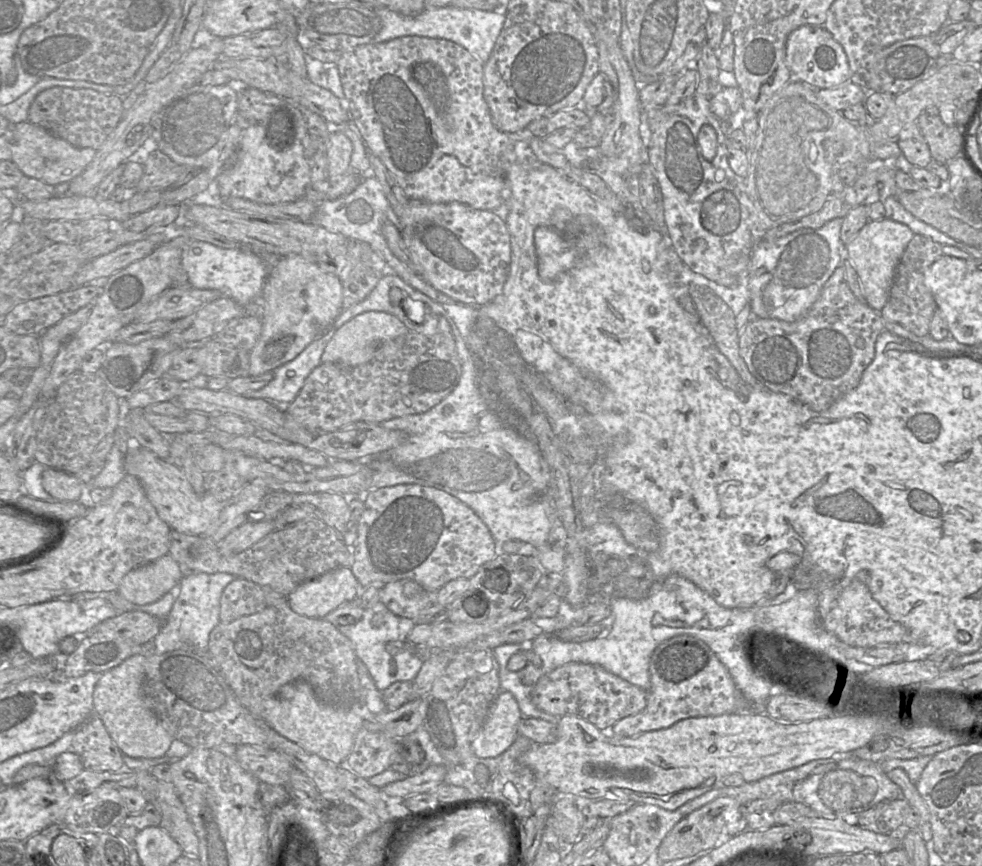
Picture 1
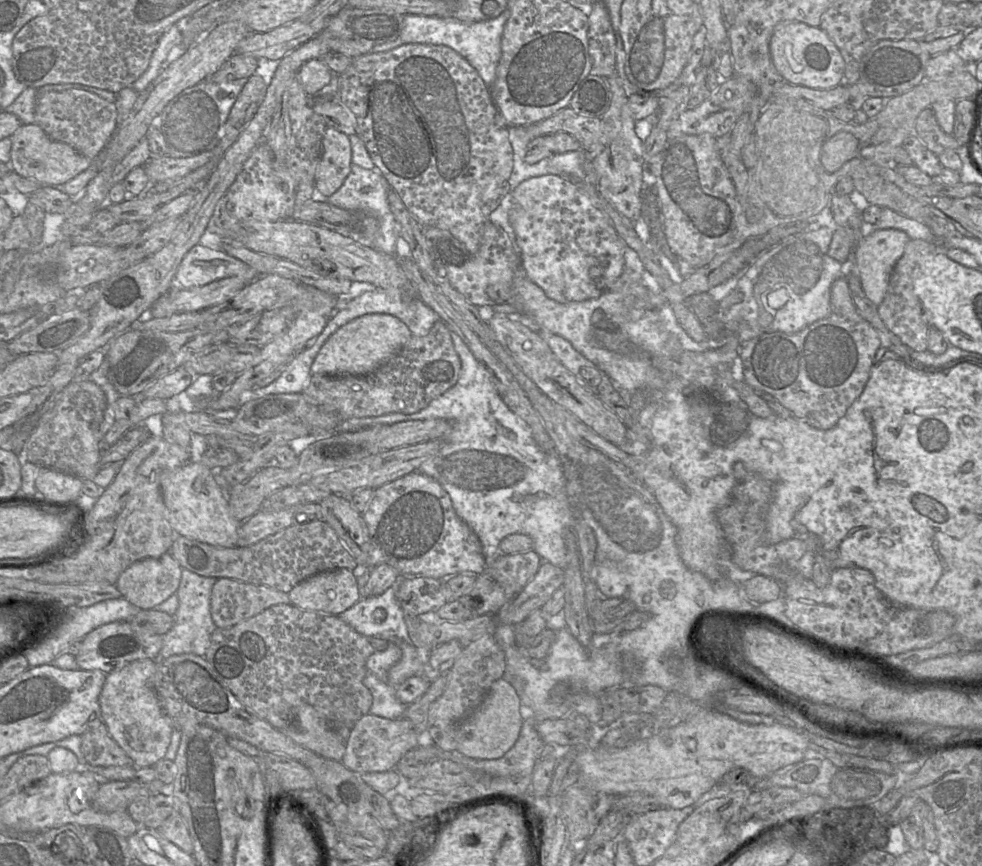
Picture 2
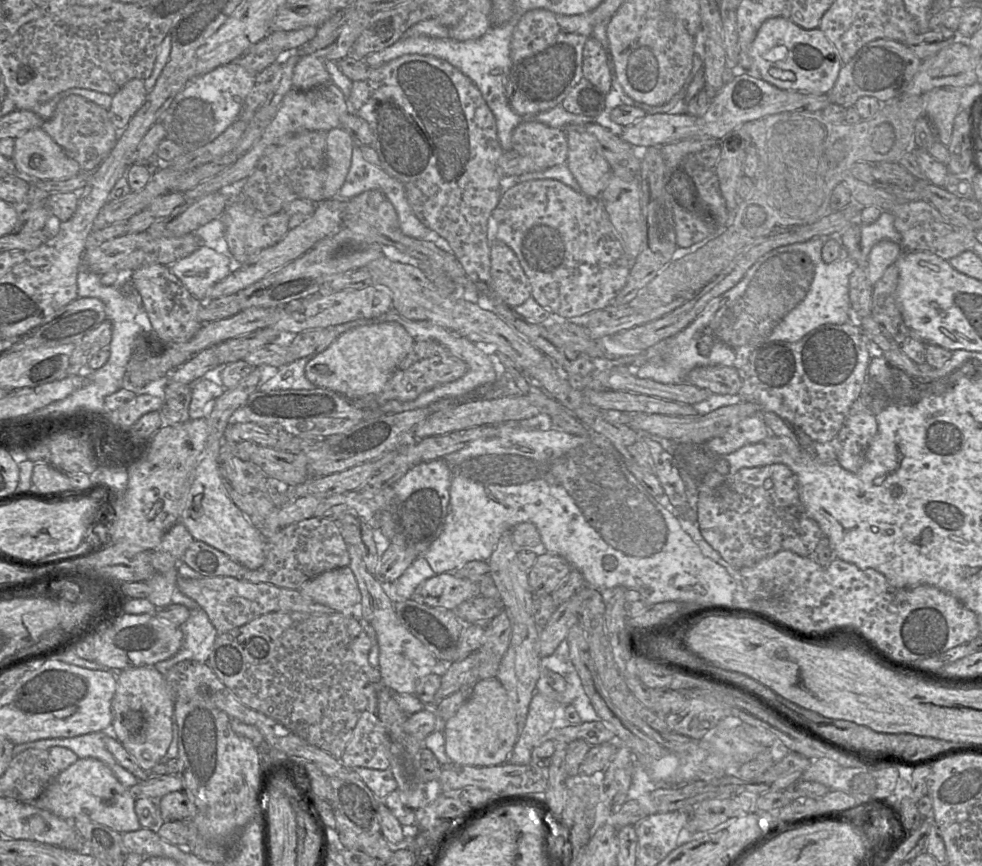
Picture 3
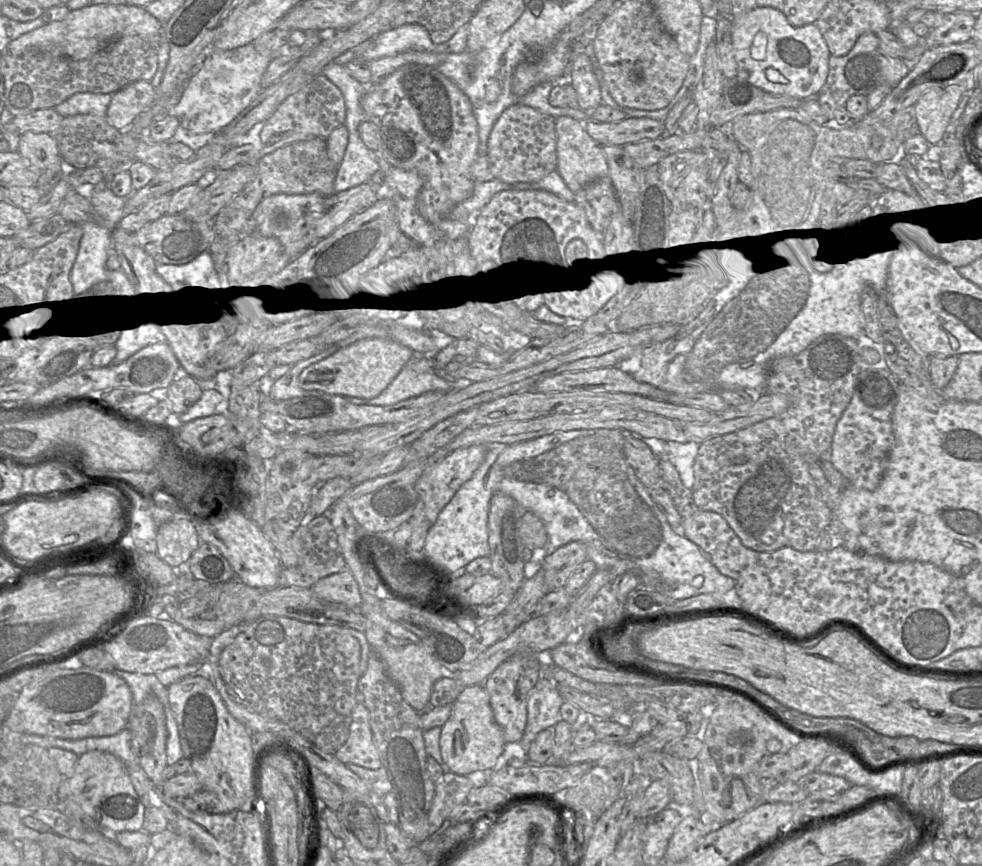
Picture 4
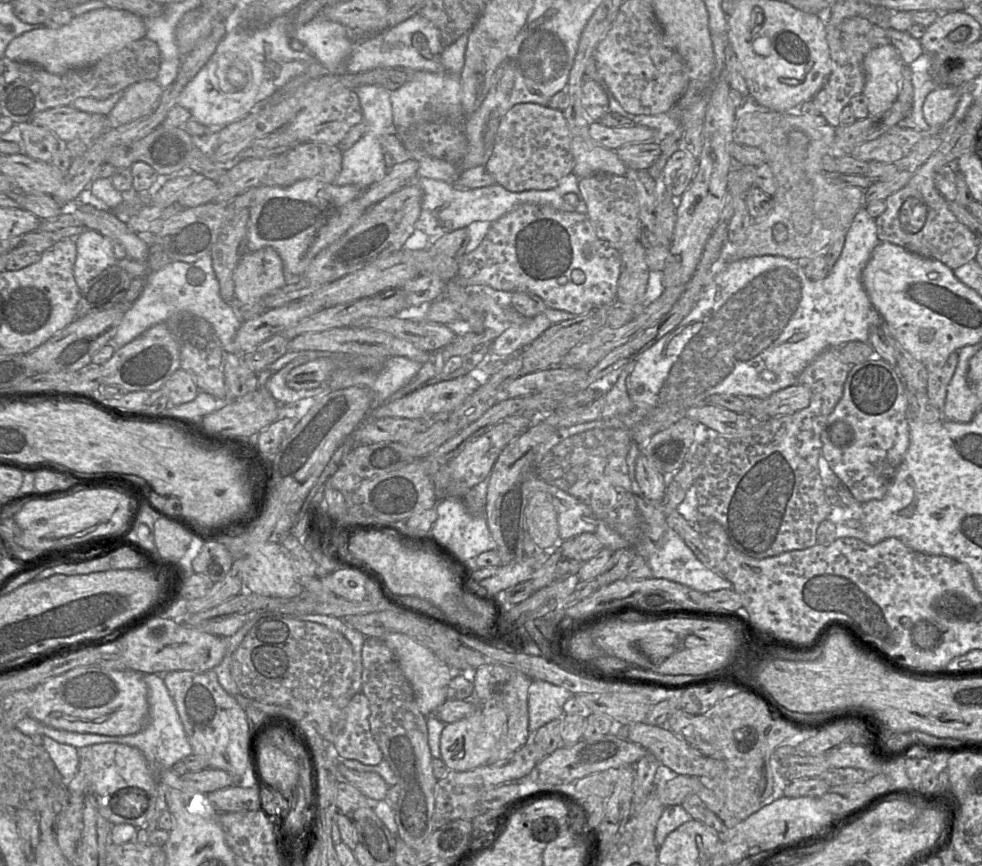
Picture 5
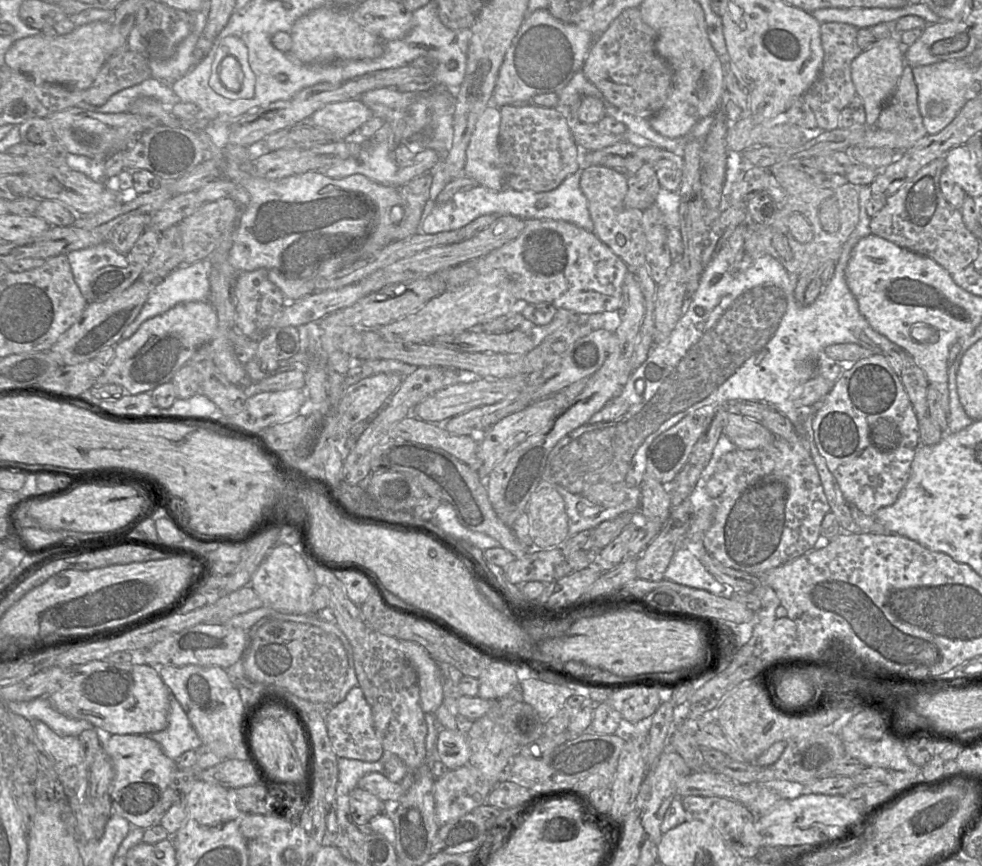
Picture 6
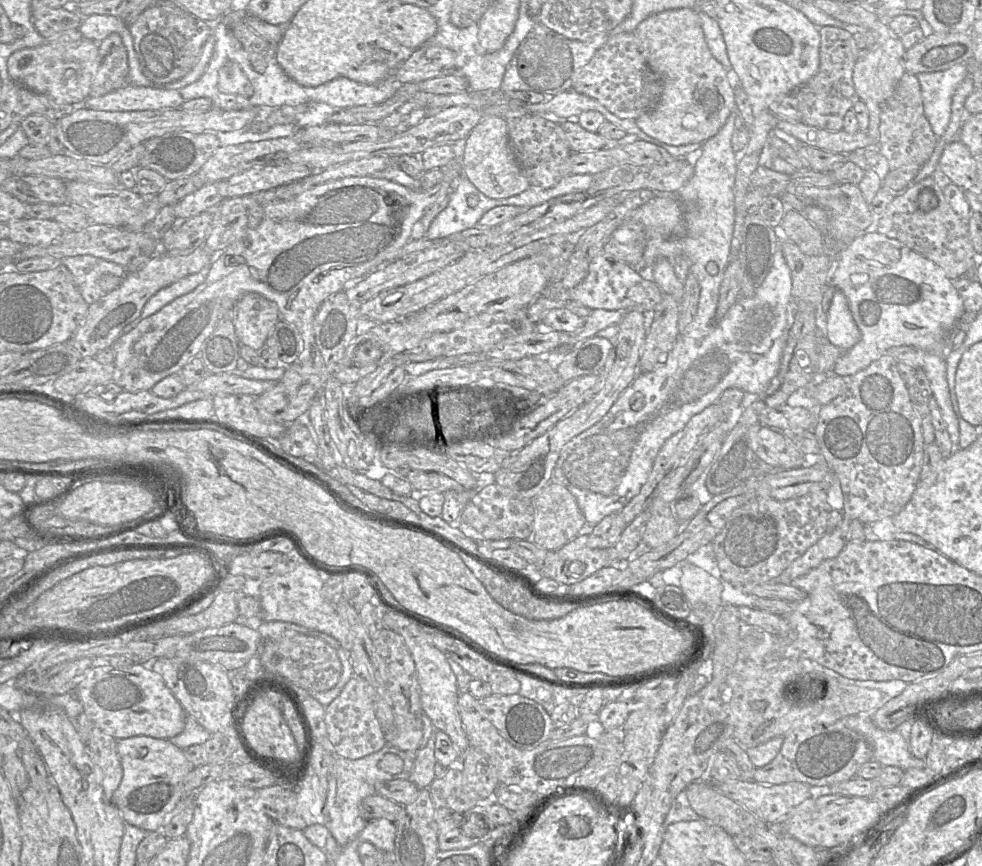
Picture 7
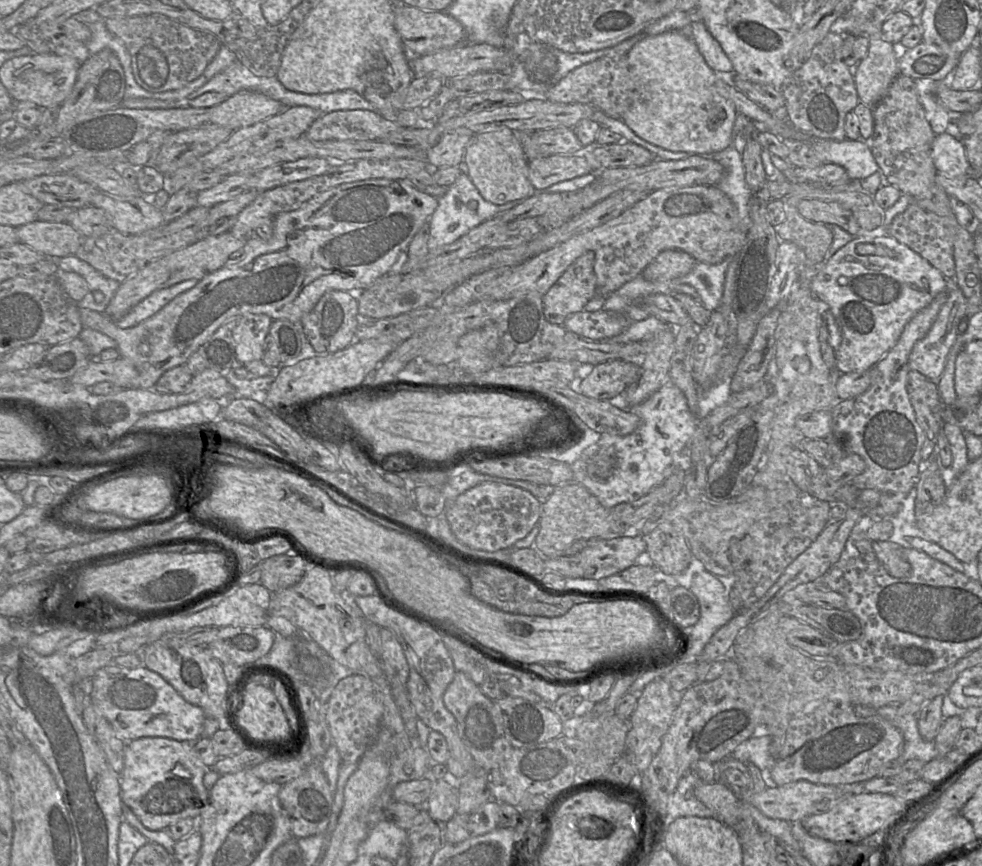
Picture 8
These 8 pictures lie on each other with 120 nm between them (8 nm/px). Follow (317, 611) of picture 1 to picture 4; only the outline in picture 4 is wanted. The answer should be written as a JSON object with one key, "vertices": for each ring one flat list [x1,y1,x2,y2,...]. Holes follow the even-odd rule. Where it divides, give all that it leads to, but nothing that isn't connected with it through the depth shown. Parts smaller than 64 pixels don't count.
{"vertices":[[346,566,318,580,311,589,321,599,345,604,350,609,358,609,362,603,358,583]]}

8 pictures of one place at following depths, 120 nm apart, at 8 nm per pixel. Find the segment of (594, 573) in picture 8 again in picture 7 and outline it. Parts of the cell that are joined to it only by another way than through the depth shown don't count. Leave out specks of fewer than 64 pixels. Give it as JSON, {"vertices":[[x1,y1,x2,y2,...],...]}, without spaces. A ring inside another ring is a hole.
{"vertices":[[587,533,581,534,561,548,549,551,549,556,540,569,540,575,559,584,572,585,604,567,618,564,614,546,607,549,592,549,588,547,588,539]]}

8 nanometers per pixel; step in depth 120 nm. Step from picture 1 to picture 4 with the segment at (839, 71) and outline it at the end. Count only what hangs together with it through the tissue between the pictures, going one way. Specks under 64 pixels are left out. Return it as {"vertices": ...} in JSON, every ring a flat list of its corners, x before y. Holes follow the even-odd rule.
{"vertices":[[758,7,745,14,732,16,731,23,736,61,738,67,747,72,748,82,774,95,785,95,803,101,818,97,828,78,832,54,816,23,794,27,782,11,773,7]]}

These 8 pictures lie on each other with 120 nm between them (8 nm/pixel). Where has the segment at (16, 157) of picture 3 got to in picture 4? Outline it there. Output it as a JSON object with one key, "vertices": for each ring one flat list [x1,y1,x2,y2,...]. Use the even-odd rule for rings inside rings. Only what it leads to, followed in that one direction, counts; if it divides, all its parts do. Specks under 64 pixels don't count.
{"vertices":[[26,132,22,134,18,153,40,171,62,162,56,140,49,133]]}

